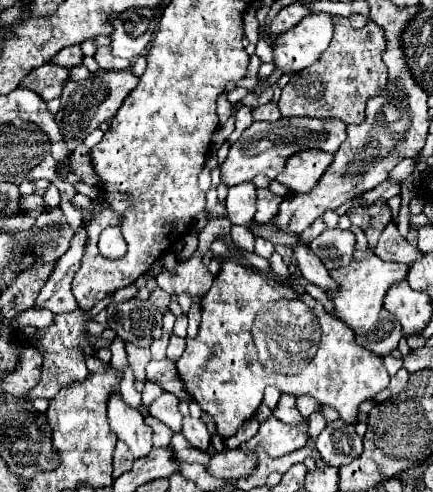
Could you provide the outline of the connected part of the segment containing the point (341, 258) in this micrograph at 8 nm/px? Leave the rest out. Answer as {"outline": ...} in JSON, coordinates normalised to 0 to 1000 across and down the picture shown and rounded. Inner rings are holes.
{"outline":[[[751,465],[732,486],[714,494],[714,502],[746,530],[746,539],[769,551],[811,535],[820,514],[820,478],[815,470]]]}

